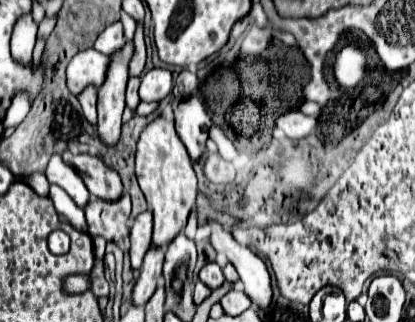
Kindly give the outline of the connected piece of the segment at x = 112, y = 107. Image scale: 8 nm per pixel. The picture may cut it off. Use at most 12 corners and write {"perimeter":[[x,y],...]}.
{"perimeter":[[134,43],[110,55],[98,89],[98,133],[120,137],[124,91]]}

